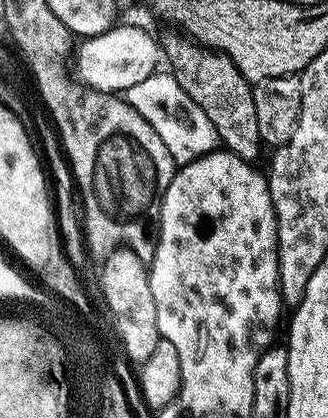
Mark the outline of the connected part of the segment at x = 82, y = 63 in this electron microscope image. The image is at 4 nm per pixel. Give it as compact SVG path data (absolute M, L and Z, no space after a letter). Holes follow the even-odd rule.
M115 24L102 34L85 39L76 52L77 73L81 81L87 86L93 86L95 90L107 92L125 92L149 83L160 66L160 56L154 53L155 46L160 42L153 33L146 38L150 32L145 29L143 34L138 34L138 24ZM134 38L138 38L138 54L134 54ZM138 70L142 70L142 74L138 74Z

